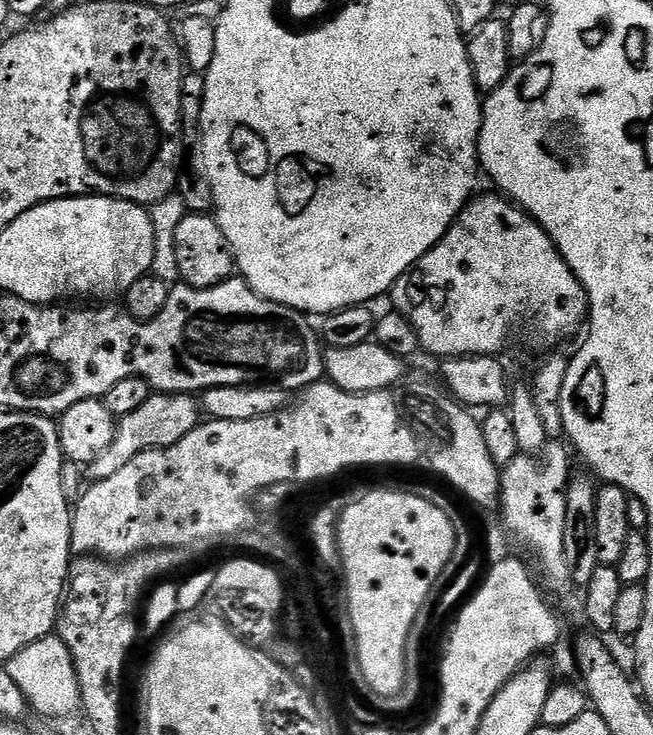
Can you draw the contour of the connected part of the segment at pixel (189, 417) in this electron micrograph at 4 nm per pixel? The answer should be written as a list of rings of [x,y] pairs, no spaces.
[[[183,392],[153,394],[149,400],[142,402],[142,406],[138,406],[138,410],[134,410],[134,414],[119,417],[116,433],[114,434],[114,442],[110,442],[110,450],[106,450],[106,454],[102,458],[94,458],[94,462],[87,465],[87,479],[94,481],[102,478],[111,478],[119,468],[128,465],[130,458],[134,458],[146,450],[165,448],[166,446],[174,446],[174,442],[182,442],[182,438],[186,438],[186,434],[190,434],[190,430],[197,428],[201,422],[202,408],[195,395]]]

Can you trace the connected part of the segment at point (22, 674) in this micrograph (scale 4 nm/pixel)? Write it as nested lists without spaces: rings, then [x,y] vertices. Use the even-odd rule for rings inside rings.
[[[59,635],[43,636],[38,642],[23,648],[18,654],[14,654],[6,662],[6,667],[11,678],[18,684],[18,689],[25,696],[27,703],[37,708],[44,716],[68,716],[72,711],[81,707],[80,687],[78,686],[78,674],[74,670],[74,662],[66,642],[60,640]]]

